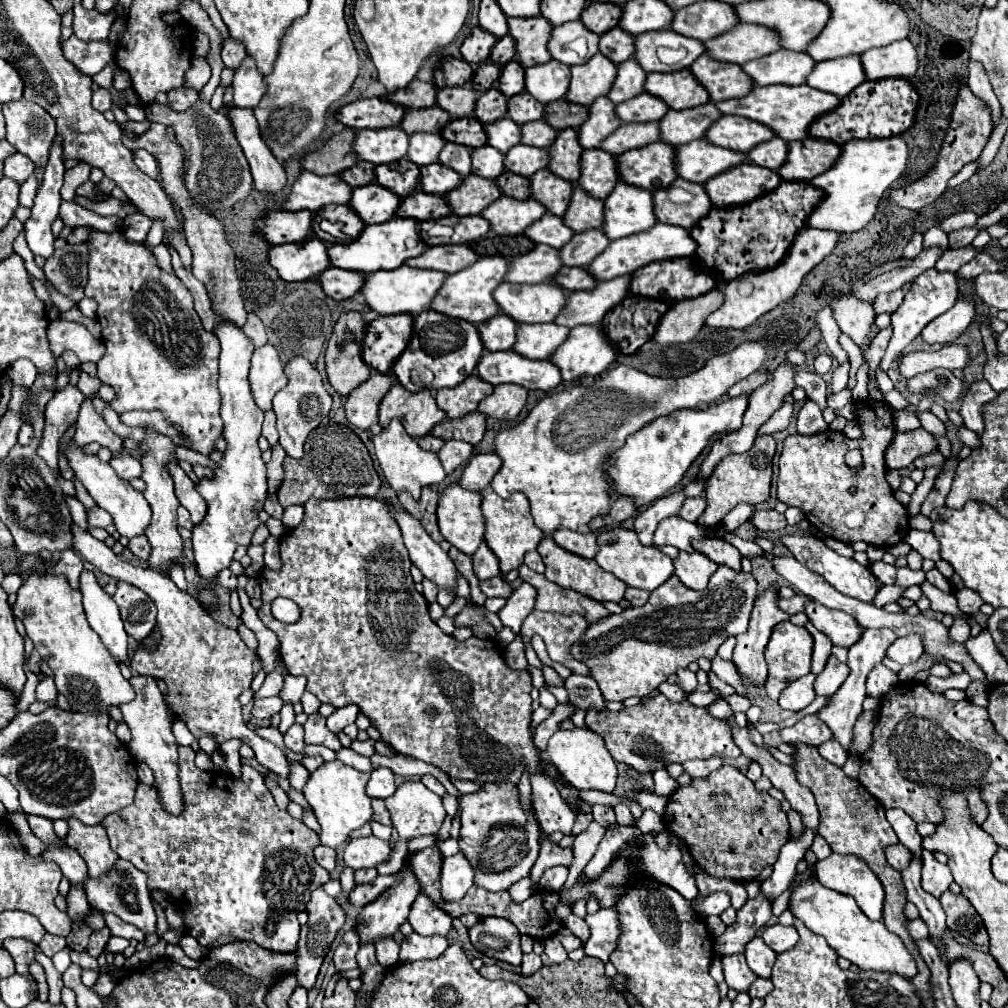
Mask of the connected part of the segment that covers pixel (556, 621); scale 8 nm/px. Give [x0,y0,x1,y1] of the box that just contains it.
[521,611,589,675]

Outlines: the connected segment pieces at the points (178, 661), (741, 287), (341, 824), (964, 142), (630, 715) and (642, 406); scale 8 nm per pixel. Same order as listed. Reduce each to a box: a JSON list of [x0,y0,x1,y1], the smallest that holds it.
[[73,525,289,777],[705,227,839,329],[303,761,371,849],[889,83,993,211],[585,695,741,773],[491,341,765,535]]

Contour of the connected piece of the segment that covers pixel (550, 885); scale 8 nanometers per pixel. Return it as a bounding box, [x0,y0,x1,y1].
[539,865,567,891]

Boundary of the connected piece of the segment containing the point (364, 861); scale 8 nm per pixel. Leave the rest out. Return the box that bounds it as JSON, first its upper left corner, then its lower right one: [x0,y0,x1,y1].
[345,837,389,869]

